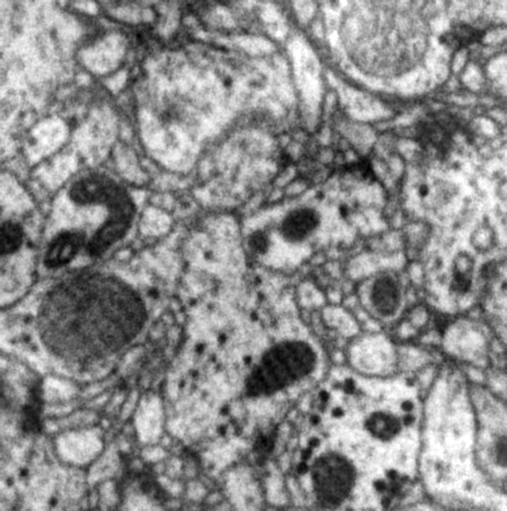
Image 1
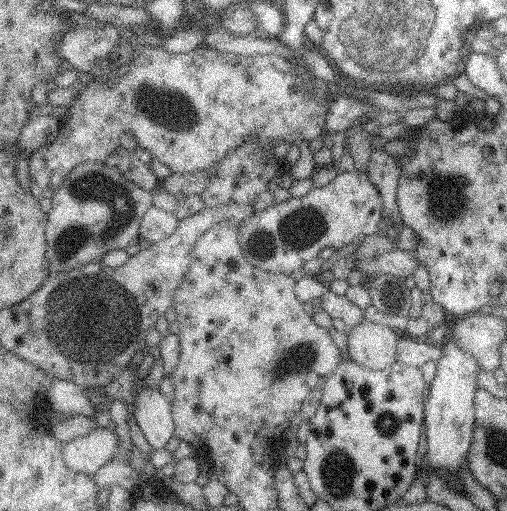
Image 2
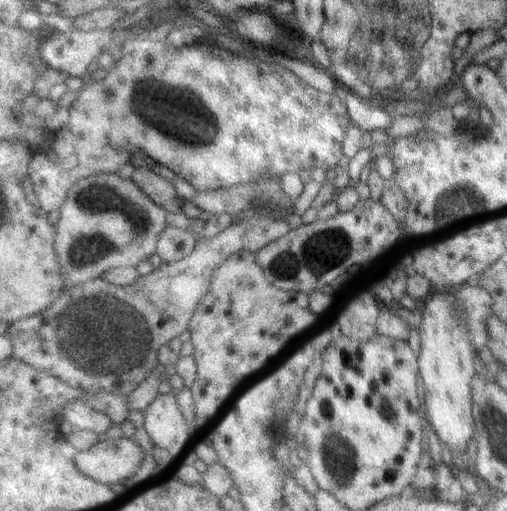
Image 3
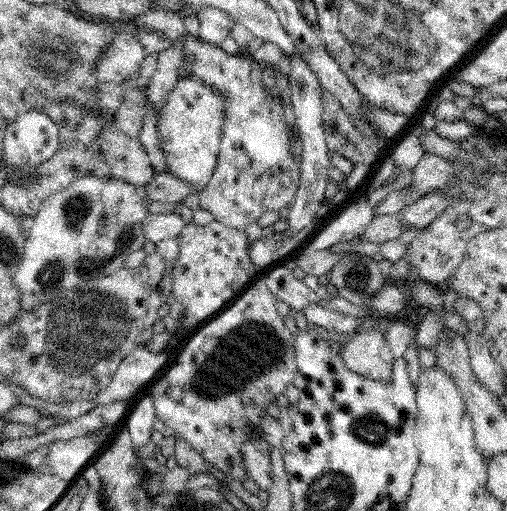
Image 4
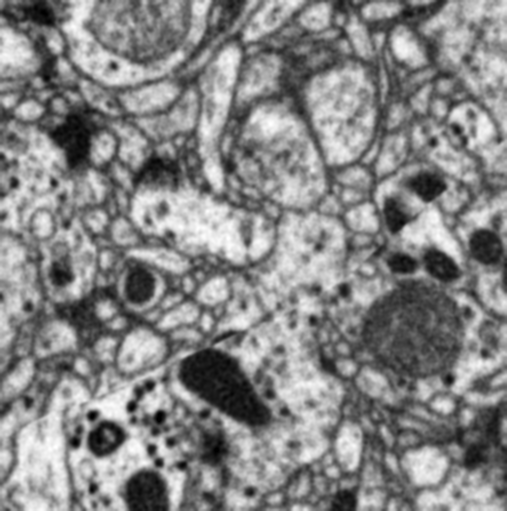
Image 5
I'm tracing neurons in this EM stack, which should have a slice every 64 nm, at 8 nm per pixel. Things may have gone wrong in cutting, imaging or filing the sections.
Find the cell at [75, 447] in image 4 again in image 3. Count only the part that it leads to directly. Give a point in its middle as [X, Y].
[109, 461]

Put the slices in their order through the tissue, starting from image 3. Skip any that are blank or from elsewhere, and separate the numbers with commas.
3, 2, 1, 5, 4

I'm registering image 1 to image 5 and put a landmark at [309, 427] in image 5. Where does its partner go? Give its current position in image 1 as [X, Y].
[187, 409]

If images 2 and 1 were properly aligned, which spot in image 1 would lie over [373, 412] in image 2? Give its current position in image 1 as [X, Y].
[370, 413]

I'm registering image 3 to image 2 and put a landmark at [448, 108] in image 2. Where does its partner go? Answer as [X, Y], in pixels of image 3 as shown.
[447, 124]

